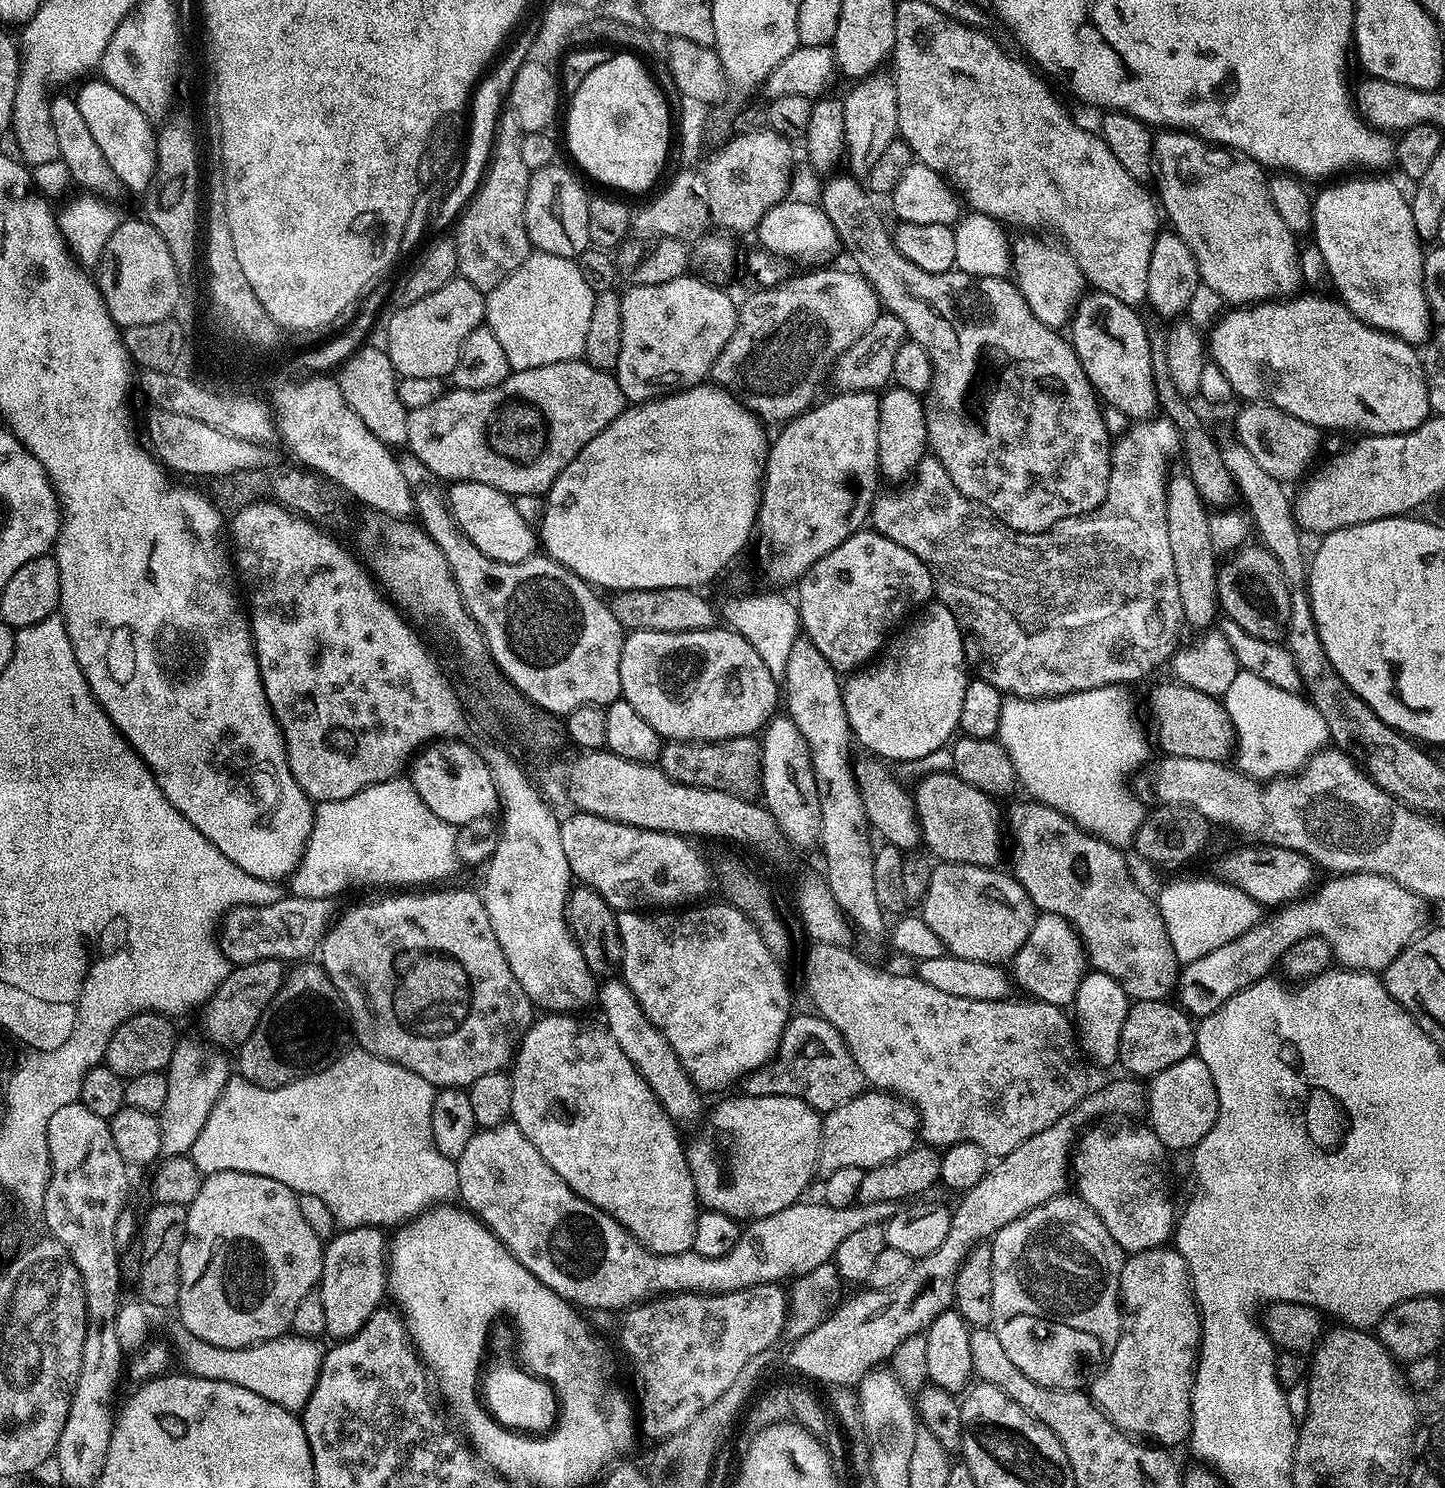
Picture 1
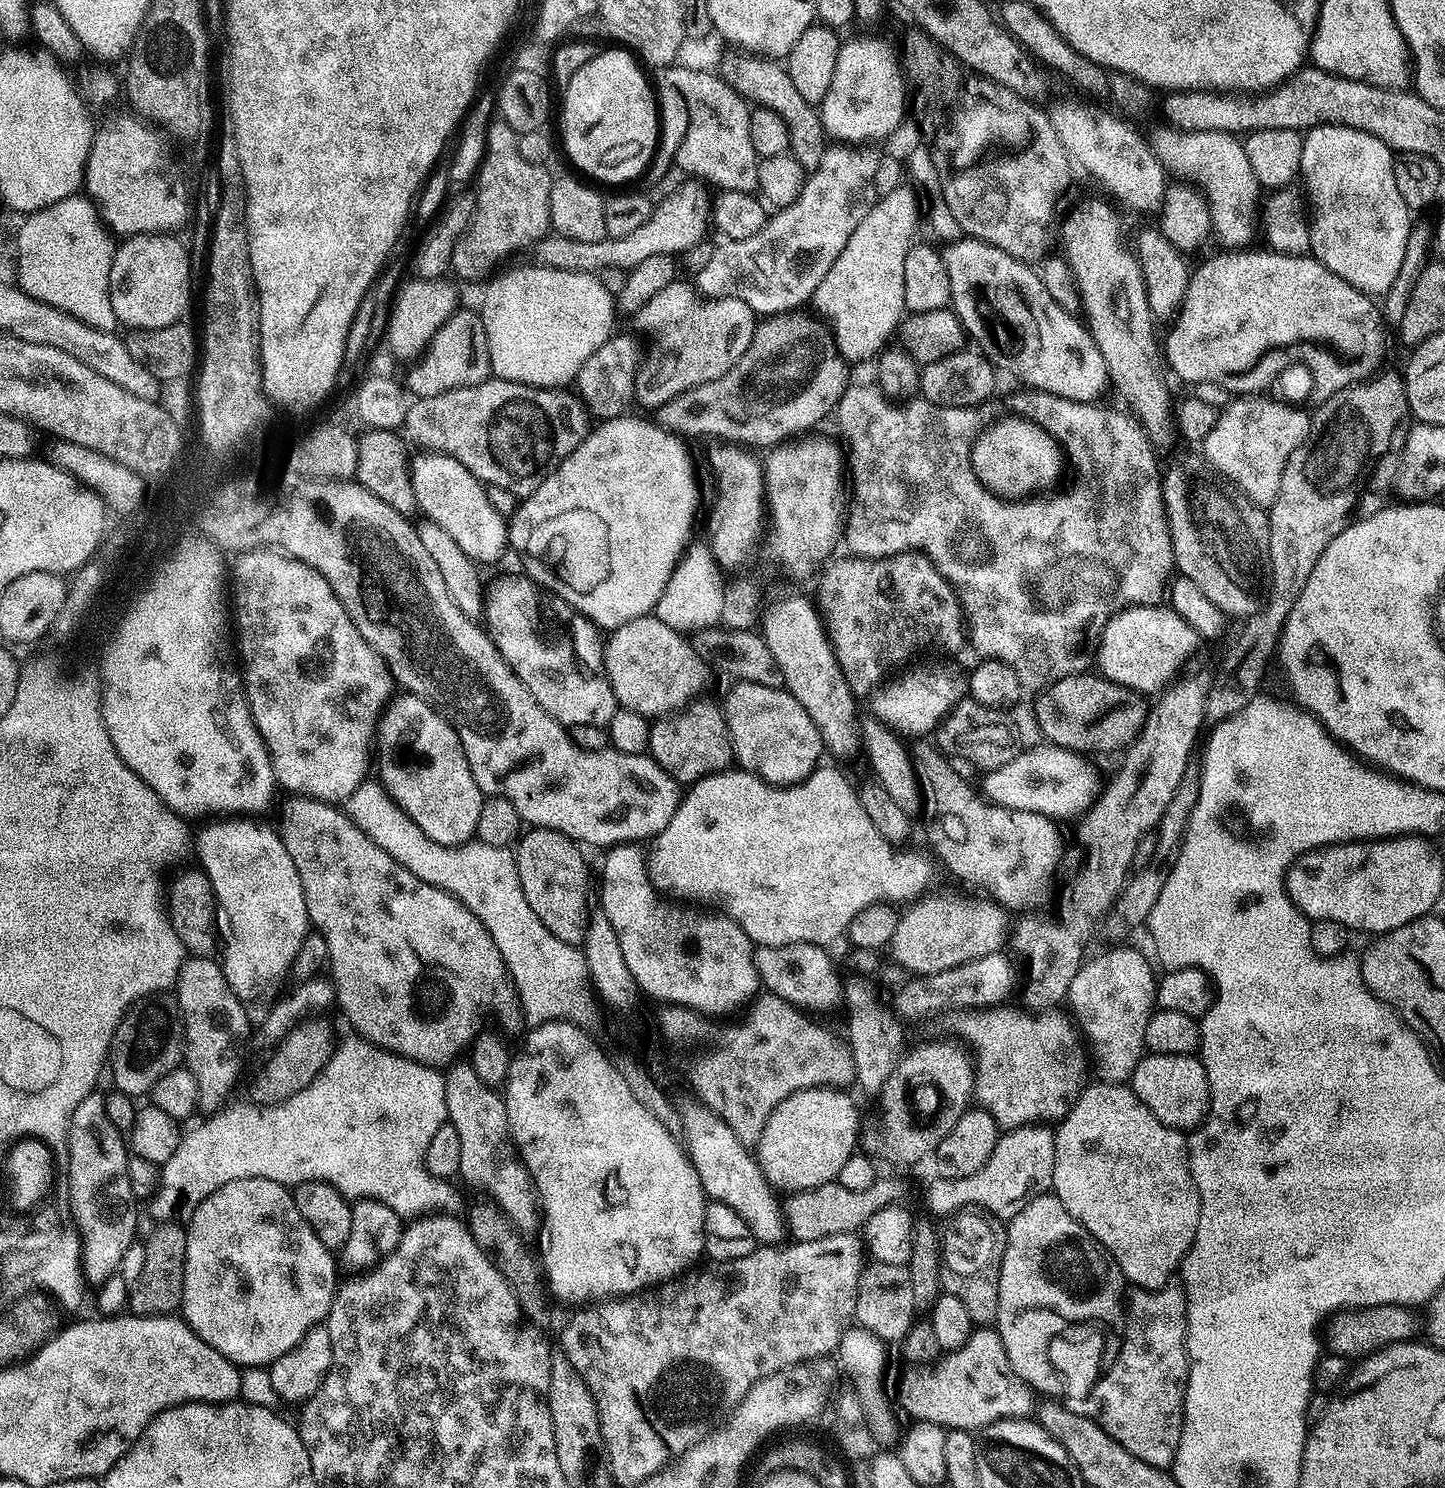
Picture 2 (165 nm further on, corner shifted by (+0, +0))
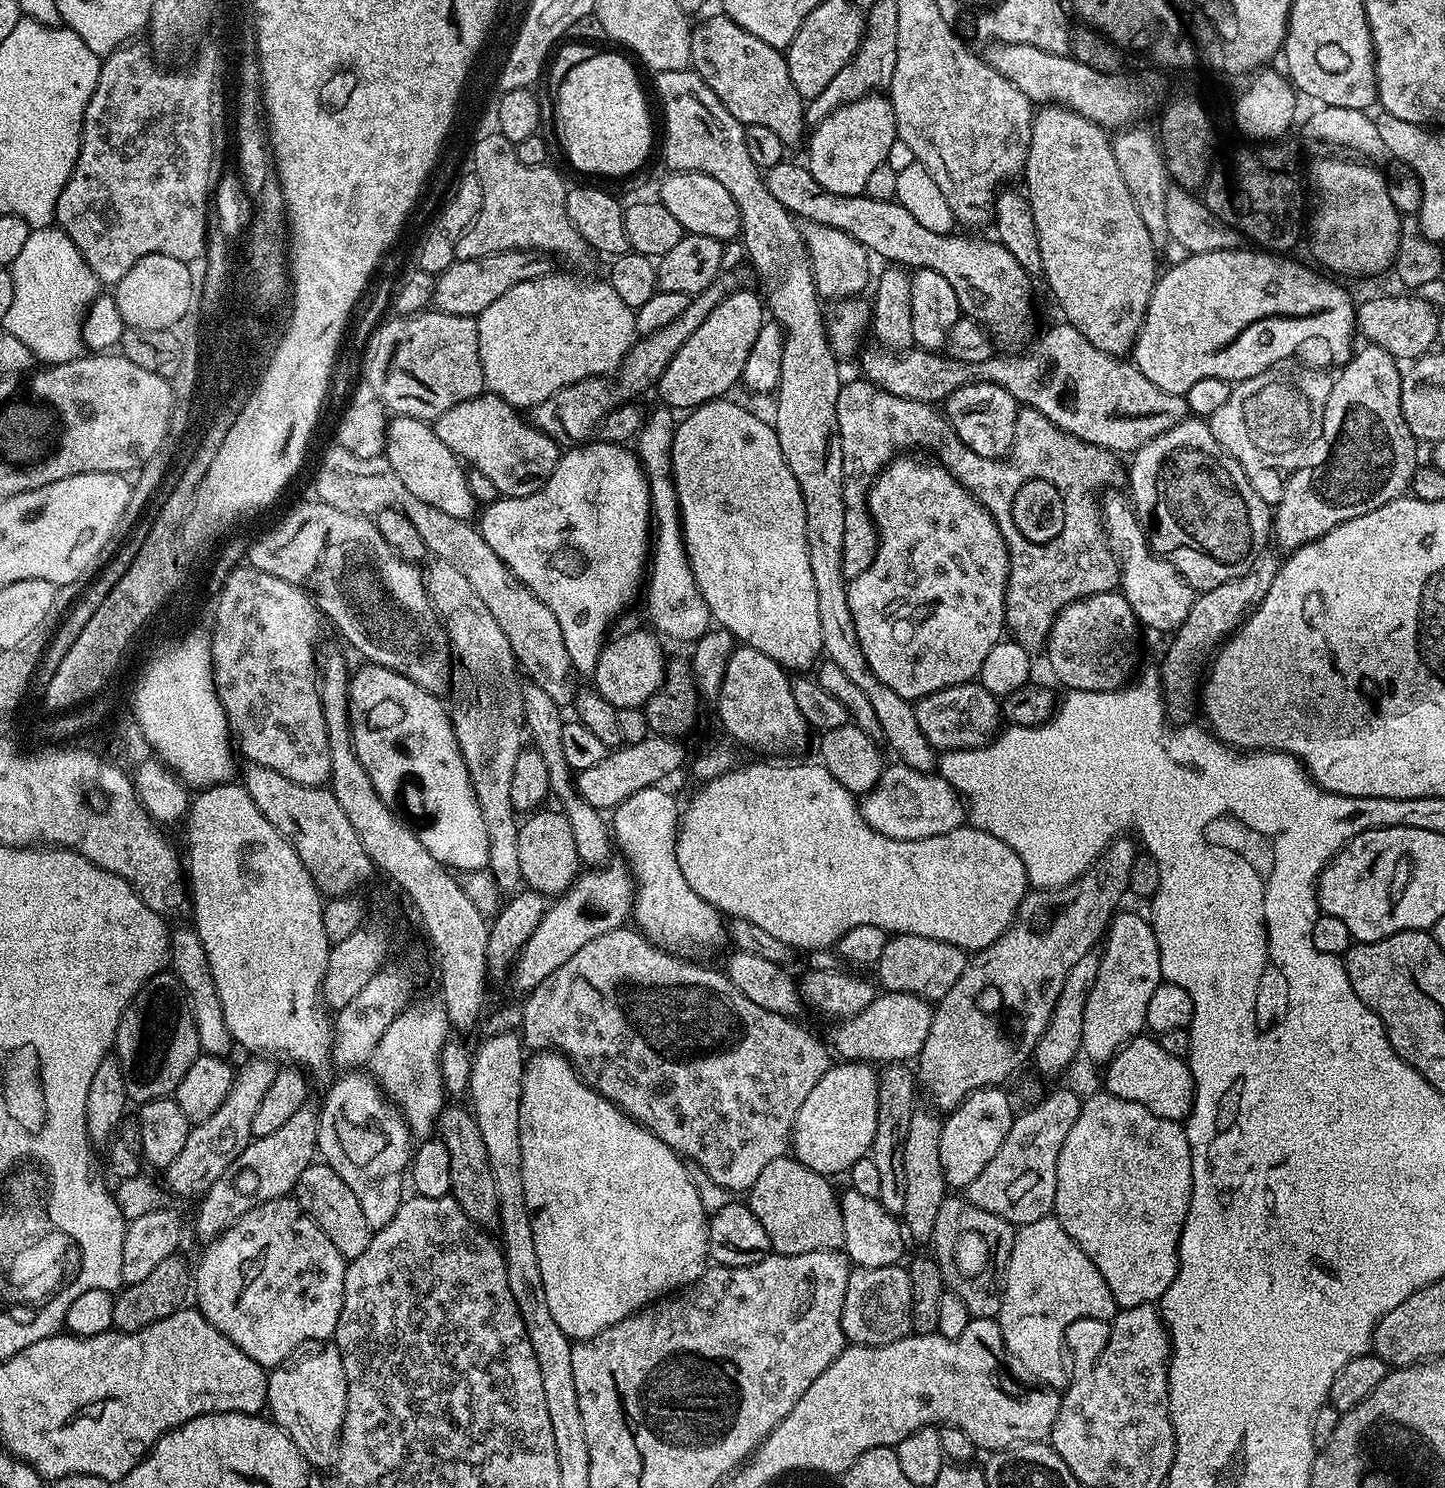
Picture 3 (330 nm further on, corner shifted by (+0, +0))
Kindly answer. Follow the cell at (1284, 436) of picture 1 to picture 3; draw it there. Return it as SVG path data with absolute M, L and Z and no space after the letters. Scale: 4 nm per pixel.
M1059 323L1046 331L1026 354L1020 356L994 354L983 362L962 362L946 354L921 348L911 349L905 354L877 352L878 354L865 362L863 373L869 381L883 389L884 392L931 404L941 403L950 393L960 389L963 385L998 384L1006 389L1017 400L1017 403L1040 411L1062 431L1115 454L1135 453L1146 442L1152 441L1166 430L1172 429L1187 419L1189 411L1185 395L1170 394L1169 391L1162 390L1137 370L1131 361L1098 350L1096 346L1086 341L1086 338L1083 338L1072 324Z

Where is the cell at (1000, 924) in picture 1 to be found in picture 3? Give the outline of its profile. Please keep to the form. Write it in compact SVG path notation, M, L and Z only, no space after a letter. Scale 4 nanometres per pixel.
M896 934L886 942L886 950L882 950L882 958L874 965L874 972L880 975L878 984L881 989L914 994L929 1002L939 1002L950 990L950 986L958 982L968 962L969 957L964 949L950 942Z

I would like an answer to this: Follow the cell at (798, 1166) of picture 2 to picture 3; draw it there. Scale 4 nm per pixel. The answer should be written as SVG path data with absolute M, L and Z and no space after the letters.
M836 1062L806 1094L792 1127L790 1148L795 1159L819 1176L836 1178L871 1153L874 1130L878 1130L877 1069L868 1062Z

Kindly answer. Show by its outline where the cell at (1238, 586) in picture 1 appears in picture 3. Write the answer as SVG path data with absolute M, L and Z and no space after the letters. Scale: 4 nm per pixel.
M1203 419L1181 421L1146 442L1131 460L1132 469L1131 466L1127 469L1126 484L1132 487L1131 503L1136 519L1146 529L1152 551L1175 566L1191 588L1197 593L1214 590L1214 586L1222 586L1222 582L1251 572L1254 562L1269 547L1274 512L1254 494L1254 486L1250 486L1240 463L1221 446L1218 438L1214 438L1211 427Z

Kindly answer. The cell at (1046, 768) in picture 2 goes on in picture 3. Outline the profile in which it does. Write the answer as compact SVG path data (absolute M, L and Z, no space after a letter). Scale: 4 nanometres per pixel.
M899 762L885 767L880 780L862 797L859 806L871 828L895 840L921 840L950 834L950 830L961 827L966 820L966 801L949 780Z

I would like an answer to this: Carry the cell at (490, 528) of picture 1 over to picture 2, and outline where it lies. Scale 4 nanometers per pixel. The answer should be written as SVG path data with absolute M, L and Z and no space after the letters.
M425 451L416 455L411 457L410 467L417 509L421 513L424 511L427 519L442 526L442 530L446 530L446 534L450 534L450 538L466 550L470 559L484 566L494 563L503 554L504 548L509 547L509 521L490 504L487 487L470 474L462 462L443 456L441 452Z

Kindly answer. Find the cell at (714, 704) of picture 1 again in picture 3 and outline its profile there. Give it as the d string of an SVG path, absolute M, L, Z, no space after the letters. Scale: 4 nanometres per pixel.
M651 631L648 632L628 632L617 640L609 639L596 660L595 691L616 709L643 708L662 686L666 655L660 649L661 641Z

